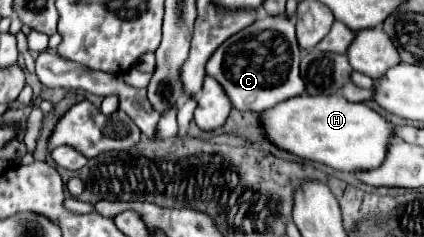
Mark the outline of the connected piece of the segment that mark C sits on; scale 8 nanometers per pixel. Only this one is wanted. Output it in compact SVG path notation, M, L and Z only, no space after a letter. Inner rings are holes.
M260 16L248 28L240 30L232 38L228 38L208 60L208 76L220 80L224 90L228 92L232 106L238 110L256 110L264 112L284 102L296 94L302 94L302 78L300 78L300 46L296 38L296 20L290 16Z

